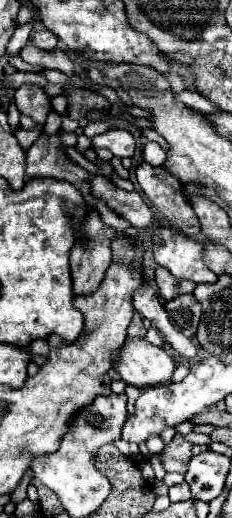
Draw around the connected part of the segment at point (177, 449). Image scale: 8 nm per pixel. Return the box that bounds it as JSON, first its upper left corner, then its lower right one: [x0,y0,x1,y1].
[160,434,192,474]

